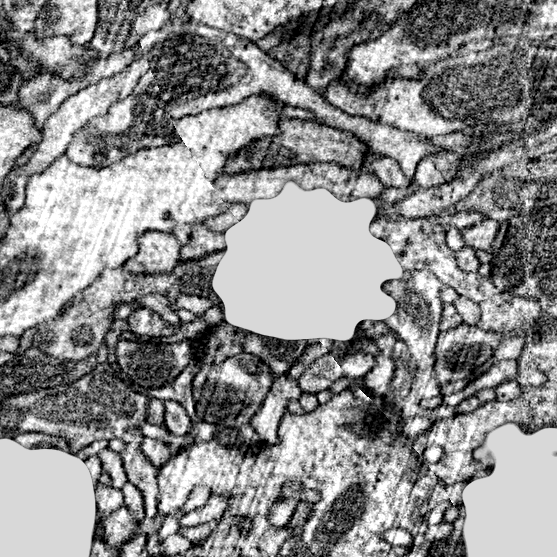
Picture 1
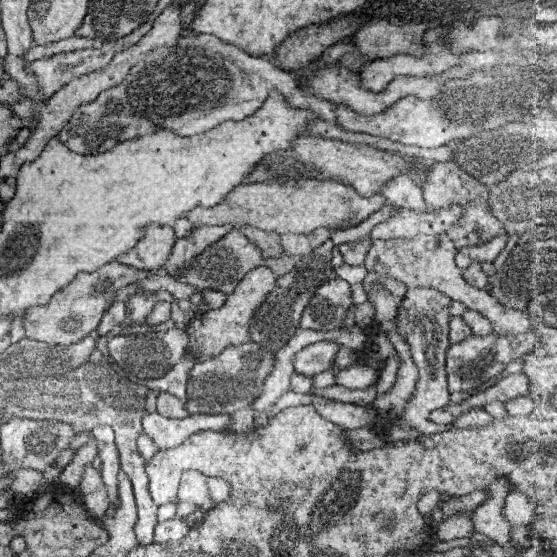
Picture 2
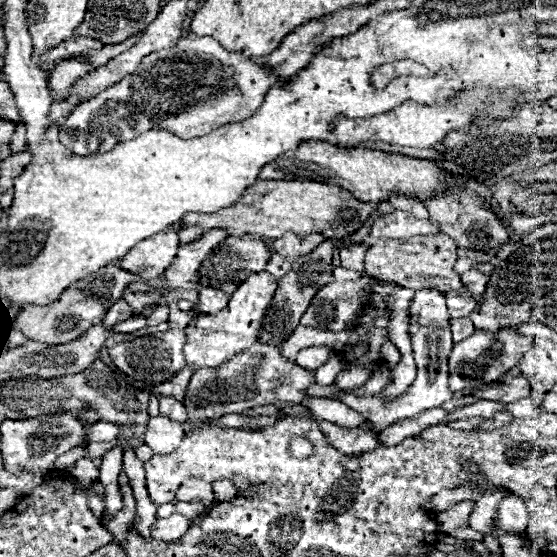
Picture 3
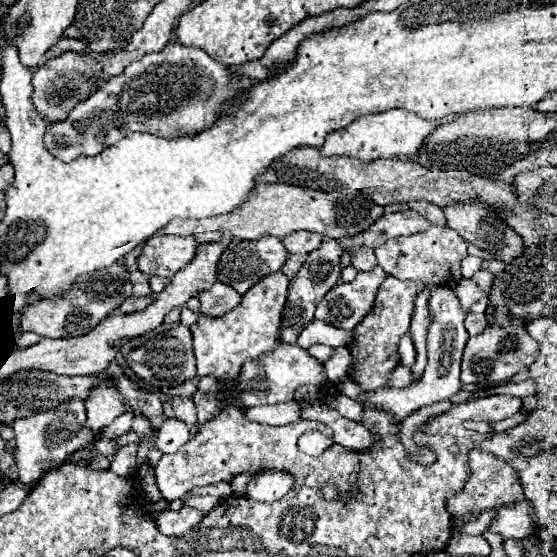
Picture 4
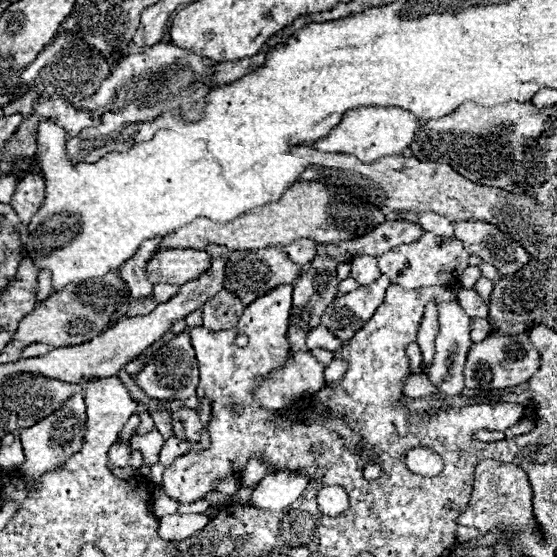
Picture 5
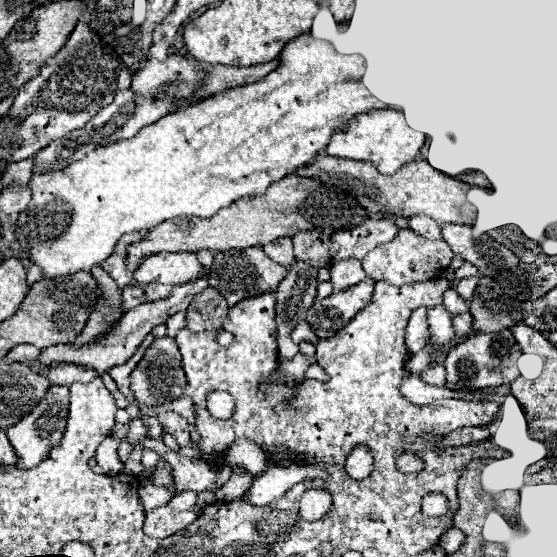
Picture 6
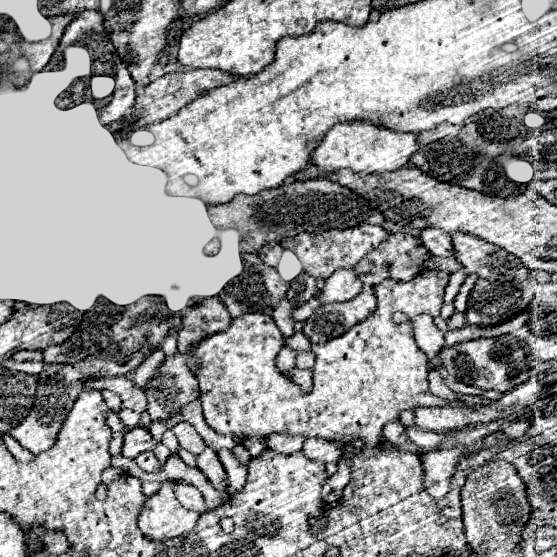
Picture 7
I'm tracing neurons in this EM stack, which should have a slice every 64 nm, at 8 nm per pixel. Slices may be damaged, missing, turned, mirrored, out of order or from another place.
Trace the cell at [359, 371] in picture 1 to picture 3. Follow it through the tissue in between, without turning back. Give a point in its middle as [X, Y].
[350, 378]

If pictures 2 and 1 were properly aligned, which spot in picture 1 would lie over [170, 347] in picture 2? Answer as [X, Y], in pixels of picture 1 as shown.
[178, 360]

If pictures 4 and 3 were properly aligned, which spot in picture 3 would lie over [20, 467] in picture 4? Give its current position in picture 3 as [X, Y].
[8, 471]

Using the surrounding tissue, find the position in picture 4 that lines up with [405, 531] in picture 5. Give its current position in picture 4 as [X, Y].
[401, 524]

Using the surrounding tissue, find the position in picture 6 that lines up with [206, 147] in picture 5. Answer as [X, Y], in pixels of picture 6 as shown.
[190, 144]

